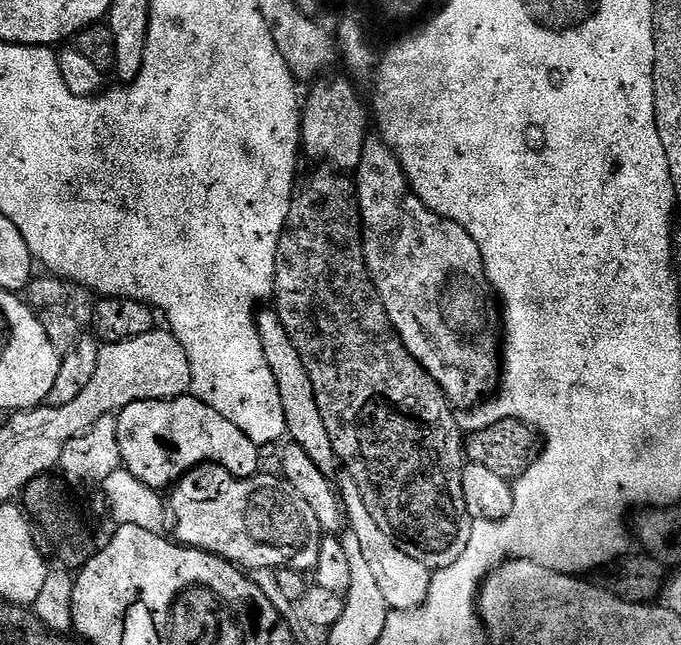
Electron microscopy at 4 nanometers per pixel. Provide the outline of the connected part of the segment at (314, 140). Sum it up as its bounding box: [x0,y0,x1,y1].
[298,80,365,170]

